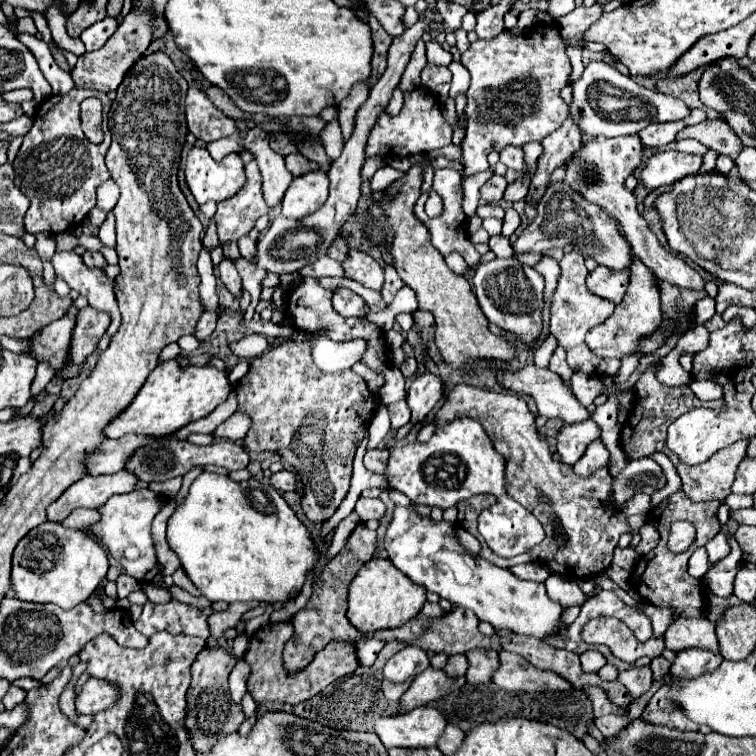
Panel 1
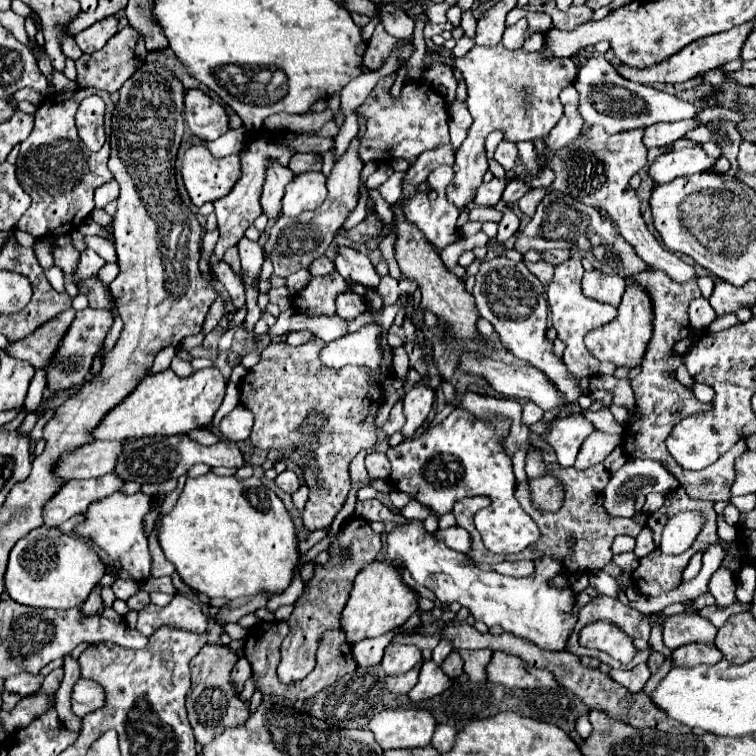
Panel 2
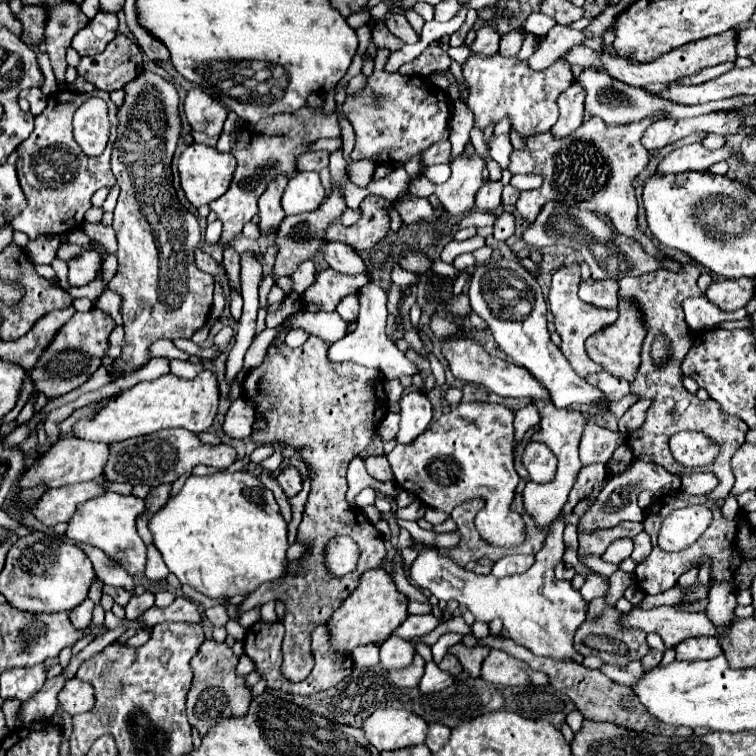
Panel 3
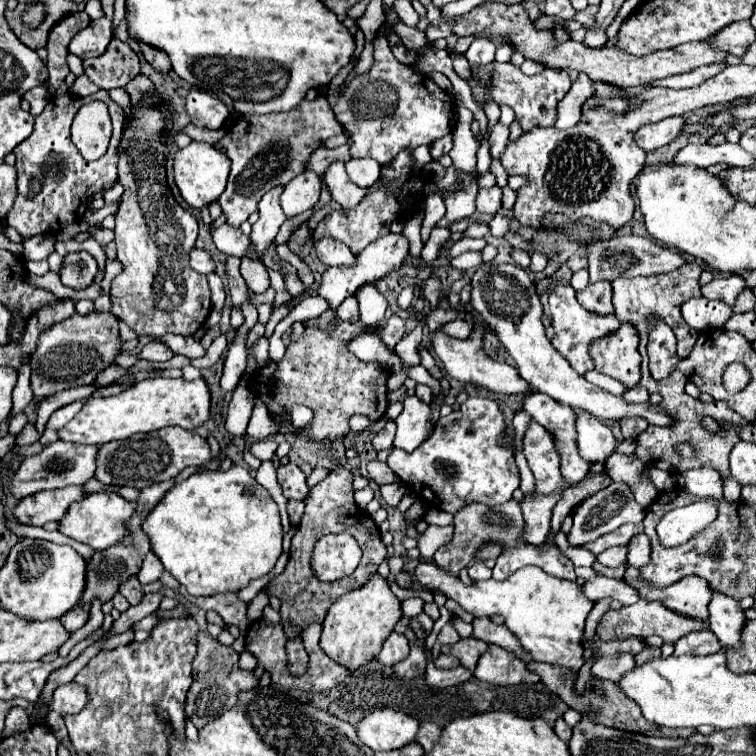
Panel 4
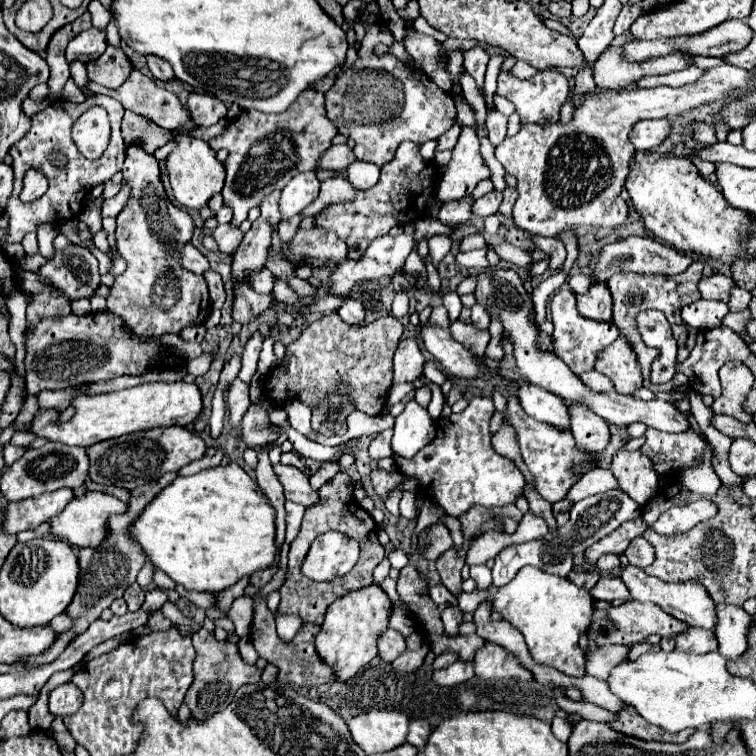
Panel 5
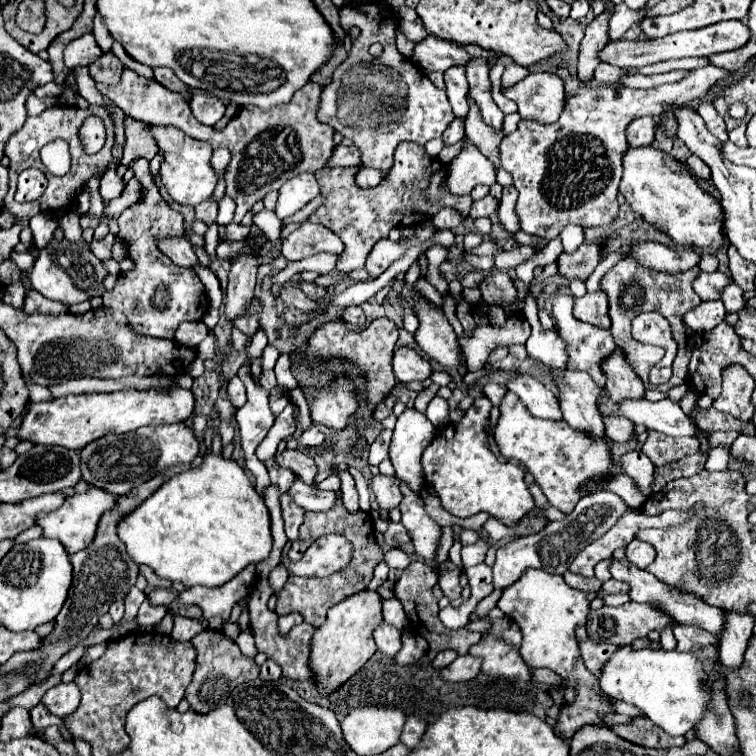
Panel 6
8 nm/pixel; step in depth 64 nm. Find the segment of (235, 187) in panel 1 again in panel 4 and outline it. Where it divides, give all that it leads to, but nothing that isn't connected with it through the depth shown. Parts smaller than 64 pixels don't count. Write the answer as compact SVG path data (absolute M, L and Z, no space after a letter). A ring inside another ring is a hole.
M192 142L174 154L176 186L180 188L180 194L190 208L202 208L218 200L220 192L224 192L224 184L228 182L228 168L230 168L230 160L226 152L204 142Z

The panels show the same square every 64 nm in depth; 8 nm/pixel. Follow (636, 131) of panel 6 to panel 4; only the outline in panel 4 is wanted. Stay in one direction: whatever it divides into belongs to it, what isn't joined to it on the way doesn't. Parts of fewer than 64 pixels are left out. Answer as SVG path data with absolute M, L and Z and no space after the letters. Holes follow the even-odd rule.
M672 116L672 118L660 120L656 124L642 126L636 132L636 144L640 148L644 148L646 152L650 152L650 150L656 150L656 148L662 148L662 146L670 144L682 132L684 132L684 118L682 116Z

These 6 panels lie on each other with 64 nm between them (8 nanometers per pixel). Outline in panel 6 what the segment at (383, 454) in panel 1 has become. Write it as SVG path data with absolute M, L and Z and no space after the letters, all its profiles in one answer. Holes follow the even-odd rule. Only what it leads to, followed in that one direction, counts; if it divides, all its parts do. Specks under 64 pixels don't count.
M376 474L370 482L372 492L376 496L376 502L380 504L382 510L390 510L396 508L402 500L400 494L400 480L396 476L384 476L384 474Z

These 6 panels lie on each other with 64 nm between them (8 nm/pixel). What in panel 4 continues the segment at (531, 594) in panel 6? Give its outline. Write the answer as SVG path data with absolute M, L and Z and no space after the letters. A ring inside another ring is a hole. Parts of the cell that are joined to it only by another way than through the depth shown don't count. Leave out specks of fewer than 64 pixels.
M418 562L414 578L430 592L440 592L446 598L456 600L476 618L500 614L506 620L506 628L520 640L522 648L526 648L534 660L558 664L570 670L582 668L584 650L580 636L594 602L582 594L582 588L576 582L550 576L540 566L526 566L514 572L508 580L474 580L470 586L466 586L460 576L452 576L450 572L444 572L444 568L436 568L434 562Z

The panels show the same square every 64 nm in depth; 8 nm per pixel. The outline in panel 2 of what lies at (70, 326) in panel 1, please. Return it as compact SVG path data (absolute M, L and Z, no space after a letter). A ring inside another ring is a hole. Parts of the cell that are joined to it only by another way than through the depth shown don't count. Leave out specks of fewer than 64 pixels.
M70 308L58 314L54 320L48 320L46 324L36 328L30 336L12 342L8 354L30 362L34 368L42 368L44 364L52 362L52 356L56 356L56 348L60 348L60 340L64 332L68 332L72 320L74 320L74 310Z

